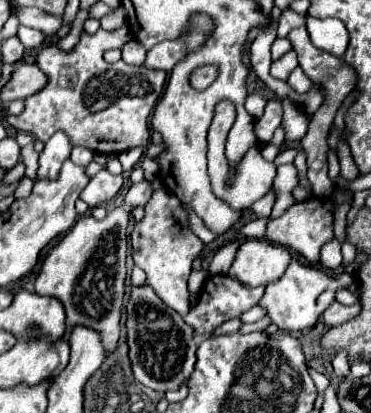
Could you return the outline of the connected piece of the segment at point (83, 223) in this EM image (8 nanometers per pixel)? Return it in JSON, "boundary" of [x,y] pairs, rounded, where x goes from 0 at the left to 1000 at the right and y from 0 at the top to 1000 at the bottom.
{"boundary":[[[385,433],[380,443],[358,443],[342,462],[332,501],[294,511],[288,525],[272,535],[251,530],[240,516],[218,521],[191,550],[191,559],[181,559],[170,579],[127,608],[94,676],[94,709],[137,714],[170,734],[181,758],[175,821],[191,816],[191,797],[202,787],[224,787],[256,797],[272,811],[272,831],[288,860],[299,860],[315,845],[326,743],[337,719],[342,530],[353,521],[353,501],[391,496],[407,467],[412,458],[396,443],[396,433]]]}

